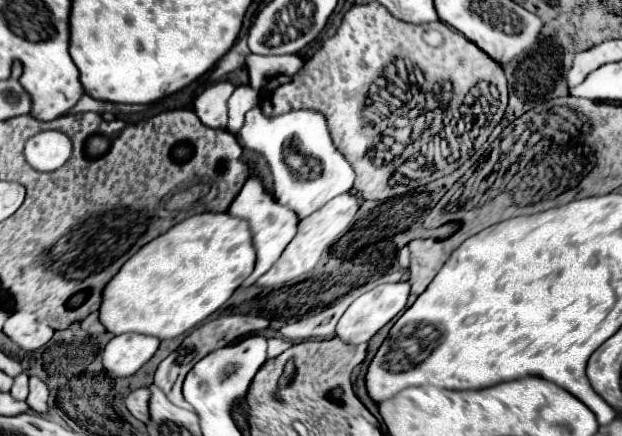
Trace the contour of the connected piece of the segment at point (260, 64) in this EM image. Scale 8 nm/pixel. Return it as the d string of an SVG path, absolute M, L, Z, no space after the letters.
M250 54L246 57L249 73L249 85L260 91L268 82L268 76L294 75L302 67L302 59L298 55L262 56Z

